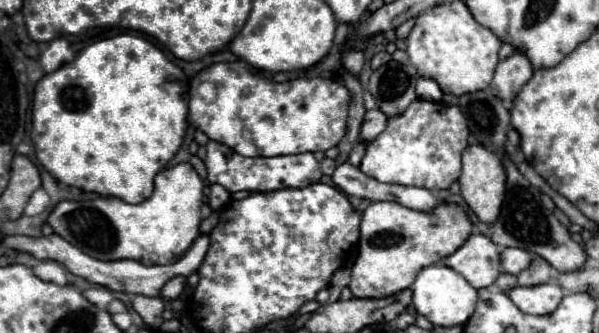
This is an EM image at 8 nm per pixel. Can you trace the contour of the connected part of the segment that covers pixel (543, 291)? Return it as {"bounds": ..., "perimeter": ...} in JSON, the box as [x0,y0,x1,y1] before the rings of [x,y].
{"bounds":[507,284,565,316],"perimeter":[[[541,284],[541,286],[531,286],[531,288],[517,286],[509,290],[507,296],[521,312],[541,316],[541,314],[551,314],[553,310],[557,310],[565,292],[557,284]]]}

